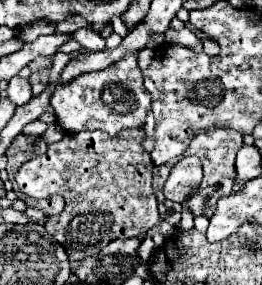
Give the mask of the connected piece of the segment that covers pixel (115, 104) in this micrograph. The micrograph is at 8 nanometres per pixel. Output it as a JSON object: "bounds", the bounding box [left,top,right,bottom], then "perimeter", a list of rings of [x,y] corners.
{"bounds":[50,54,152,136],"perimeter":[[[130,54],[102,72],[82,74],[72,82],[58,86],[50,98],[58,126],[64,132],[104,130],[110,136],[118,136],[132,128],[144,128],[152,98],[142,84],[142,70],[138,68],[136,58],[138,54]]]}

